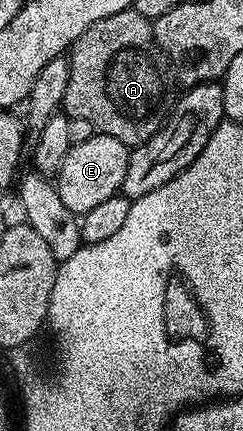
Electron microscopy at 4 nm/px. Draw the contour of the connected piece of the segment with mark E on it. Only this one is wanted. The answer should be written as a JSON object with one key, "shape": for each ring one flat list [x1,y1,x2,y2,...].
{"shape":[[99,132,82,143,72,144,70,152,66,152,66,160,62,160,62,168,54,175,58,195,72,214,79,216,90,212,90,208,102,204,102,200,110,200,110,196,121,193,129,153,129,147,124,146,122,140]]}

